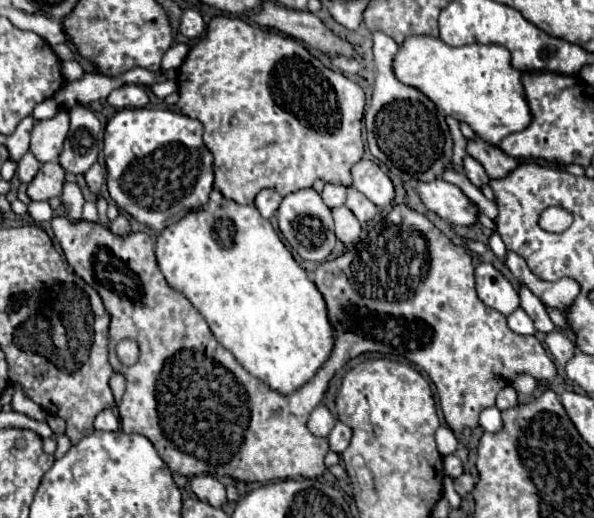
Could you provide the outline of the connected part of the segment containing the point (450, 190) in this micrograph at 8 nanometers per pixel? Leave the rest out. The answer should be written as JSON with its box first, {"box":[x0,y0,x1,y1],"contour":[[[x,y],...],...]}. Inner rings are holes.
{"box":[416,179,476,225],"contour":[[[434,179],[430,183],[416,183],[416,191],[430,211],[452,225],[476,223],[476,207],[456,185],[444,179]]]}

